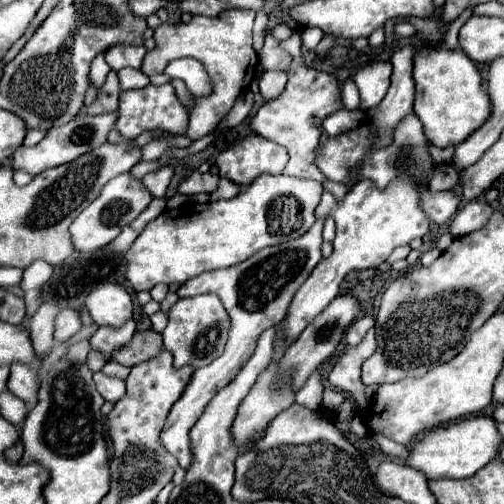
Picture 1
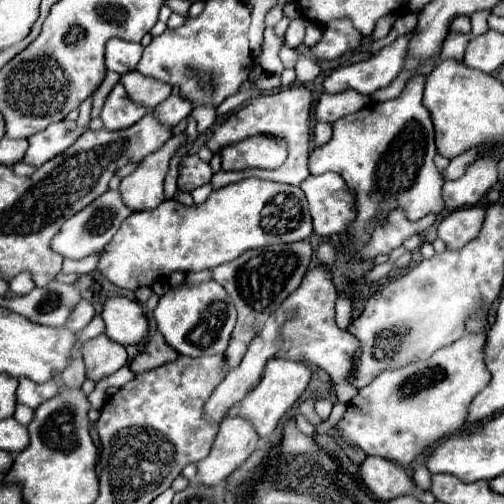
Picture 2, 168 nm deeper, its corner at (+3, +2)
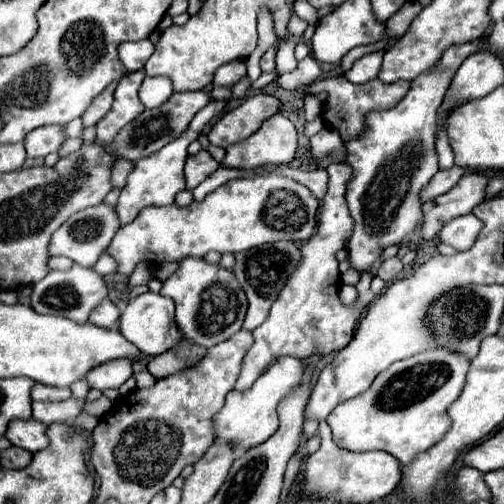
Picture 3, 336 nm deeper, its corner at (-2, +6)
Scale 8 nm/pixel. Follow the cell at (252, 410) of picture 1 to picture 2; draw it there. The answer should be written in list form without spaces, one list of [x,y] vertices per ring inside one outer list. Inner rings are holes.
[[[228,417],[220,423],[220,433],[206,459],[198,461],[198,481],[202,485],[220,485],[242,465],[258,447],[258,435],[242,417]]]

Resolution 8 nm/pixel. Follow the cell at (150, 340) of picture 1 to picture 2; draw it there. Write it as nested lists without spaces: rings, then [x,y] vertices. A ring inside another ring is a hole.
[[[156,331],[150,341],[148,341],[148,347],[130,363],[130,369],[134,373],[144,373],[144,371],[150,371],[150,369],[156,369],[164,363],[170,363],[178,357],[178,353],[174,349],[170,349],[170,345],[164,341],[164,337]]]

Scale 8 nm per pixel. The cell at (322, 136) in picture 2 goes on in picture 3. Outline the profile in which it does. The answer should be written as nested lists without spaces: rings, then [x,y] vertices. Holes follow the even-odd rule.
[[[323,127],[317,135],[313,135],[311,139],[311,151],[313,157],[317,159],[317,163],[323,163],[319,167],[327,167],[331,161],[339,161],[343,157],[343,141],[339,137],[339,133],[335,133],[329,127]],[[325,153],[333,153],[331,159],[325,159]]]

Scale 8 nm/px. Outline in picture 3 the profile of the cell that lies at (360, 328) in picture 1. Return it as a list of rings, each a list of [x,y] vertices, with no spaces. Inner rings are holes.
[[[341,285],[341,289],[339,289],[339,299],[341,299],[341,303],[343,305],[347,305],[347,307],[351,307],[355,301],[357,301],[357,289],[353,287],[353,285]]]

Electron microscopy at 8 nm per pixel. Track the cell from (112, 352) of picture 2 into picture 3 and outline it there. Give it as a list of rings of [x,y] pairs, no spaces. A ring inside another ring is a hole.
[[[115,359],[115,361],[107,361],[107,363],[91,369],[91,373],[87,373],[87,381],[89,381],[91,389],[103,391],[107,387],[121,387],[131,375],[133,375],[131,361]]]

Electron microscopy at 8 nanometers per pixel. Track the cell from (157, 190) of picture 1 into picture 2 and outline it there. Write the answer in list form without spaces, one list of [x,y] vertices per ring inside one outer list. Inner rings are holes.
[[[186,133],[174,135],[166,141],[156,153],[150,153],[142,163],[138,163],[136,171],[120,181],[120,195],[126,207],[132,211],[146,211],[158,207],[164,197],[164,177],[170,167],[172,155],[188,141]]]

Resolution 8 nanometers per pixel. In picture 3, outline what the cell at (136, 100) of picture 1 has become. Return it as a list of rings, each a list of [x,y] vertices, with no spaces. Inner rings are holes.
[[[143,71],[127,73],[117,89],[115,89],[115,99],[111,111],[97,123],[97,141],[103,145],[111,145],[113,137],[119,133],[119,129],[127,123],[131,123],[139,113],[145,111],[145,105],[137,97],[137,89],[143,81]]]

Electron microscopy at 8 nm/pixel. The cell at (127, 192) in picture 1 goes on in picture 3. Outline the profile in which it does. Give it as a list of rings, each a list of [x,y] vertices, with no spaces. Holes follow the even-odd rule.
[[[99,203],[95,207],[81,209],[73,217],[69,217],[59,227],[59,231],[53,233],[51,243],[49,243],[49,253],[51,255],[65,255],[83,267],[93,267],[97,263],[97,259],[101,257],[101,253],[109,247],[111,239],[119,231],[119,227],[121,227],[121,223],[115,213],[115,207],[111,207],[107,203]]]

